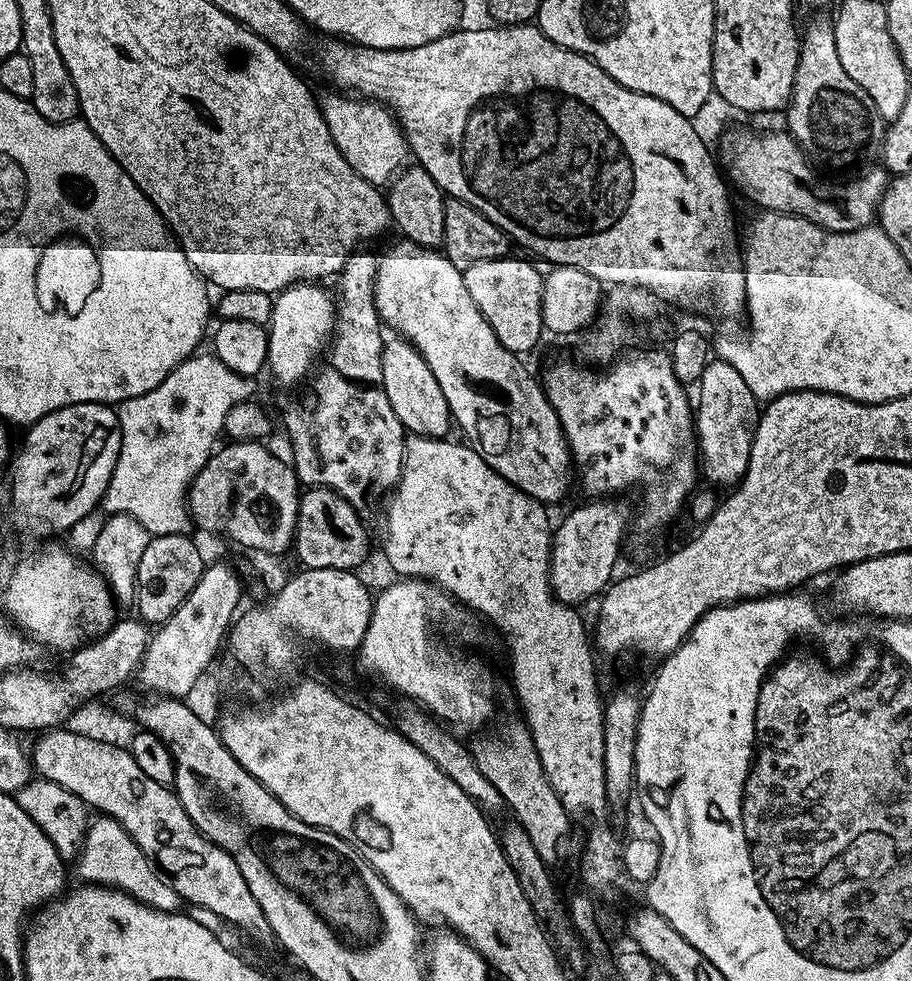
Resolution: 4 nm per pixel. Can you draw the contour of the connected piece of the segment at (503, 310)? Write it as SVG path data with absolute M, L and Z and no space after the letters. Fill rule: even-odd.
M506 255L497 260L476 262L474 266L463 269L463 274L466 290L470 290L470 298L474 298L474 306L482 310L494 334L498 334L498 342L502 342L506 350L525 354L539 342L540 332L545 331L542 318L544 277L538 274L531 259L512 259L511 255Z

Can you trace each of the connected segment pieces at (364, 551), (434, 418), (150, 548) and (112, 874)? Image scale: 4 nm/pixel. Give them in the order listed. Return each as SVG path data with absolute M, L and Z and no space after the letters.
M309 487L300 497L294 553L304 568L351 572L368 556L368 528L346 498L329 488Z
M403 338L392 339L384 345L382 378L386 386L386 398L390 398L394 414L398 414L409 433L417 436L447 437L448 427L451 429L454 421L446 402L446 394L442 394L442 386L438 386L438 378L434 378L430 366L426 366L422 354L418 354L410 341Z
M166 534L151 537L143 551L142 560L138 563L134 608L140 611L137 612L139 619L149 626L165 624L174 610L182 606L190 590L194 590L205 567L205 557L191 535Z
M100 814L89 823L78 864L80 876L84 879L81 881L89 885L119 888L121 892L127 892L135 900L140 900L151 908L157 908L160 912L174 912L181 907L180 895L168 885L168 881L136 845L134 838L130 838L128 831L111 816Z

